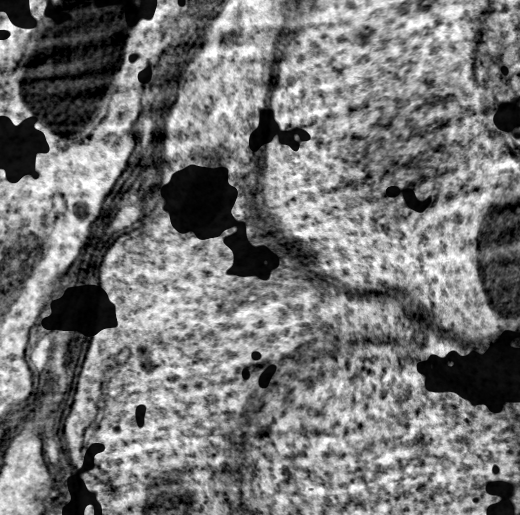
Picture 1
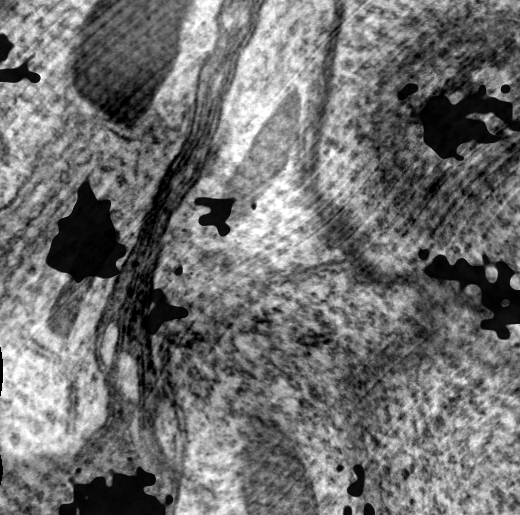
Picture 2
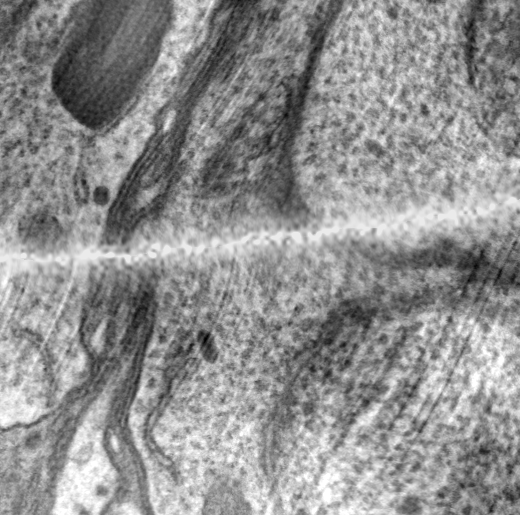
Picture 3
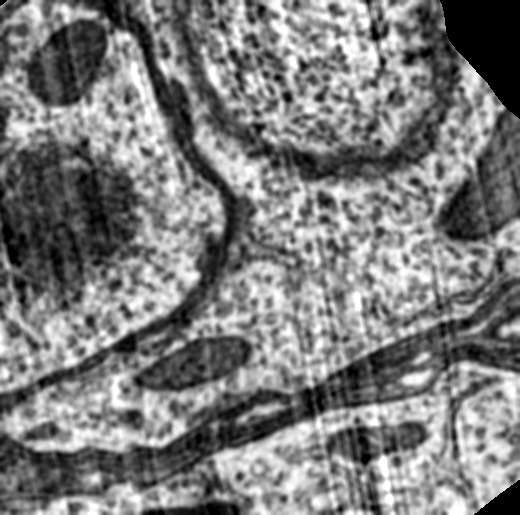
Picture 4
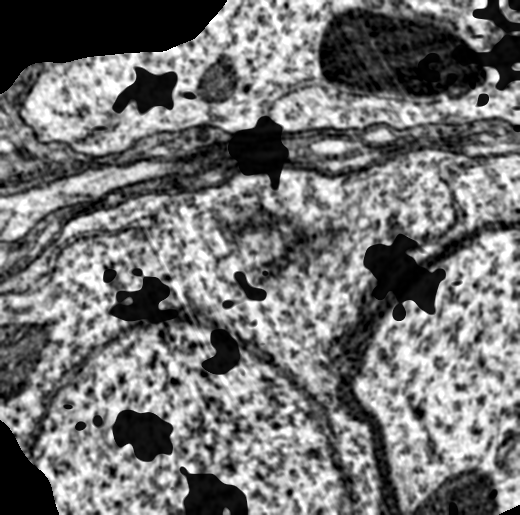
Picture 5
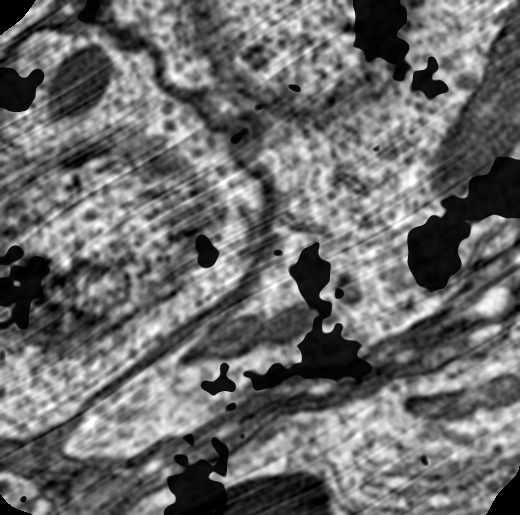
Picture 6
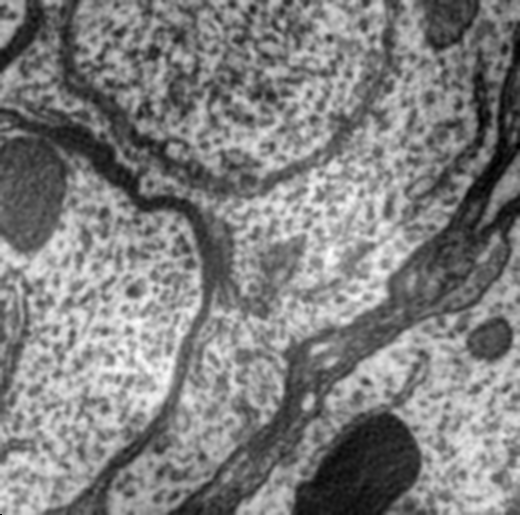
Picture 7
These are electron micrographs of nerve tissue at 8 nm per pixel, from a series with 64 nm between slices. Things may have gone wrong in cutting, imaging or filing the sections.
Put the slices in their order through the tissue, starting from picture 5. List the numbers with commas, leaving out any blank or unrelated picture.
5, 7, 3, 1, 4, 2, 6

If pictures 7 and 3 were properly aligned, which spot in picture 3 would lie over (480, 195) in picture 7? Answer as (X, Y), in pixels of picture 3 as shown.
(125, 385)

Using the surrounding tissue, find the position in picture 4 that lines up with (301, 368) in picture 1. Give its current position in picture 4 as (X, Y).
(305, 172)

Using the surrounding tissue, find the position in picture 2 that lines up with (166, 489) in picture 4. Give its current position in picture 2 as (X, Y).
(188, 83)

